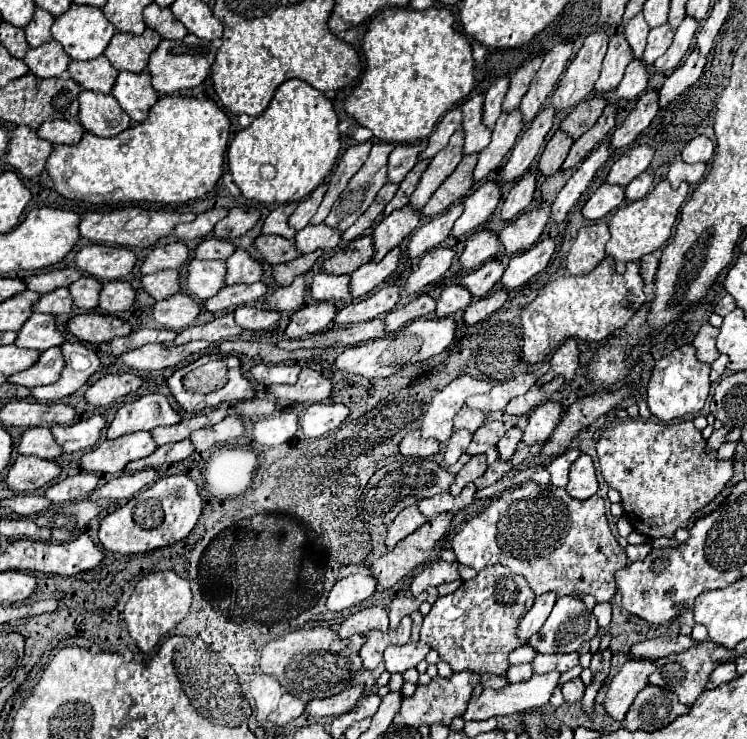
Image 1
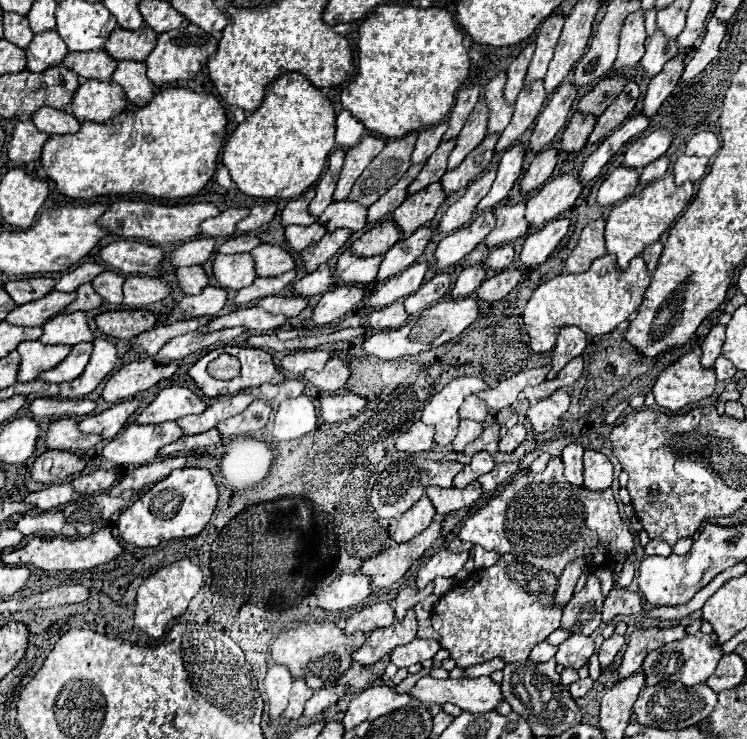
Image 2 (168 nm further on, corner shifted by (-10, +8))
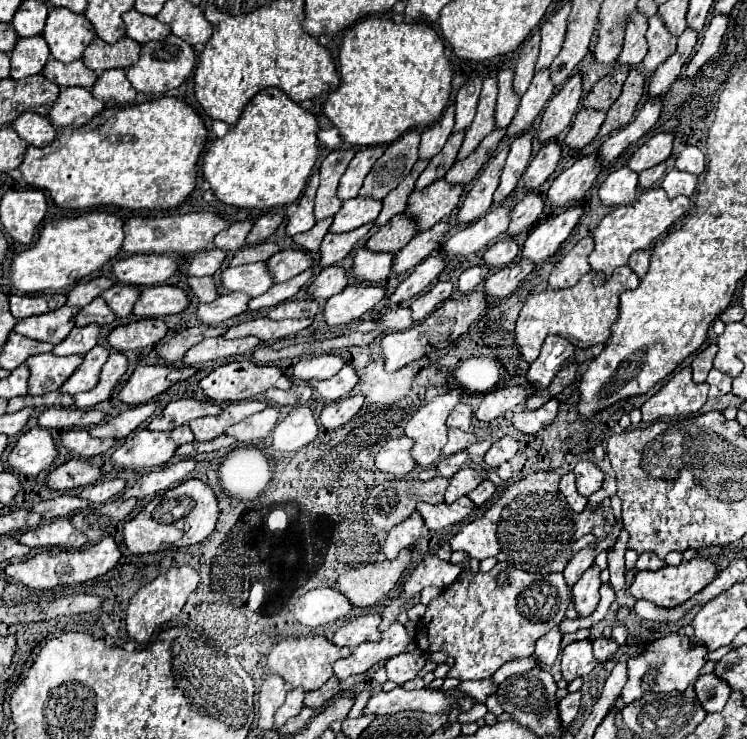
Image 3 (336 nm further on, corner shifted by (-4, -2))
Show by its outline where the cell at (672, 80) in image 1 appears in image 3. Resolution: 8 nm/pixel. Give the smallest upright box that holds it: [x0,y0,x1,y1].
[686,14,728,76]

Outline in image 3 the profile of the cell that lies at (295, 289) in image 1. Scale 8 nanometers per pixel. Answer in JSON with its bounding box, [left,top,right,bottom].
[308,266,350,300]

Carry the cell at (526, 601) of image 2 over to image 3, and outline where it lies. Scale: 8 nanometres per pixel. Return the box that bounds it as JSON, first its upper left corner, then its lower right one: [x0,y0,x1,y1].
[416,560,572,680]

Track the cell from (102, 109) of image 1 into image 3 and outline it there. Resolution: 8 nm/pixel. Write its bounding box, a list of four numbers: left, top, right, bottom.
[48,86,104,126]

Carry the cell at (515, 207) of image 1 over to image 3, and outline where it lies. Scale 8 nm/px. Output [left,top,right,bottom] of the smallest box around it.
[522,142,562,190]

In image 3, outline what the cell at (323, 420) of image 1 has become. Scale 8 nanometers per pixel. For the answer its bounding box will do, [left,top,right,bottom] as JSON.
[320,394,366,430]

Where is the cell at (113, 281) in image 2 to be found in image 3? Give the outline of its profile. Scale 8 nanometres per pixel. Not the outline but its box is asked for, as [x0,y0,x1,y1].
[102,284,140,318]

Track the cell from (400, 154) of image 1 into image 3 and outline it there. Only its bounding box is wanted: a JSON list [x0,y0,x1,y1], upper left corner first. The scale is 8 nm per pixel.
[420,104,454,160]

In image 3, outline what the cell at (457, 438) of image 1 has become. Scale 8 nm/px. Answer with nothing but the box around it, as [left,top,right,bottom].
[442,428,476,456]

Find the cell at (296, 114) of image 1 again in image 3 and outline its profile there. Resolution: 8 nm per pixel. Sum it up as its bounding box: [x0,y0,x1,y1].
[202,88,318,211]

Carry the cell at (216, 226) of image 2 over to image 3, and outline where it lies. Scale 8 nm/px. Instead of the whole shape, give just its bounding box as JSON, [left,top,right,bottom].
[214,222,254,252]

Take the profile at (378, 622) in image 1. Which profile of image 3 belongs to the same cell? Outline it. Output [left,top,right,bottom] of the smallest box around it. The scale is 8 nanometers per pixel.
[332,614,380,648]

